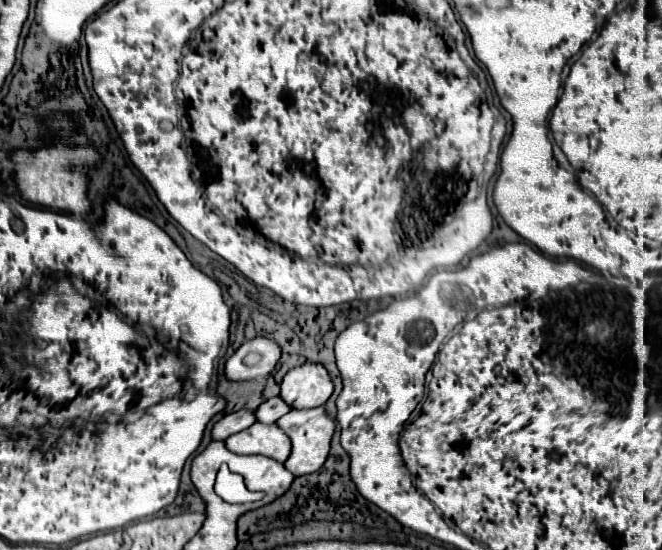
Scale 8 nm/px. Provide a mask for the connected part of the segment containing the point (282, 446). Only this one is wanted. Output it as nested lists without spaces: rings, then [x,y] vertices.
[[[253,423],[247,431],[227,437],[225,447],[241,455],[253,455],[253,453],[265,455],[279,463],[283,463],[291,453],[289,437],[283,431],[279,431],[275,423],[273,425]]]

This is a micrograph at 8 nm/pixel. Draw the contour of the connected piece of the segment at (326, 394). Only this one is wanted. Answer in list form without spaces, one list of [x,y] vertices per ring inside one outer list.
[[[305,363],[291,369],[281,381],[279,397],[291,409],[321,407],[333,393],[331,377],[319,363]]]

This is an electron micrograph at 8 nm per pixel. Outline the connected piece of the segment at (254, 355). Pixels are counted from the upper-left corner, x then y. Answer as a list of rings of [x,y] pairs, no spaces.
[[[267,337],[243,341],[243,345],[227,359],[225,377],[229,381],[249,381],[267,377],[277,365],[279,357],[281,347]]]

